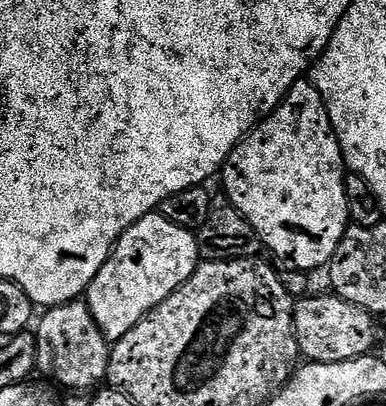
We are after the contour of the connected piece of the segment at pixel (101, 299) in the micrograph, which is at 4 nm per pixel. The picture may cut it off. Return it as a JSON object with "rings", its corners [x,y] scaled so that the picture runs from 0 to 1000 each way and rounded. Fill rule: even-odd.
{"rings":[[[396,525],[326,564],[280,640],[228,704],[223,744],[254,810],[282,835],[313,835],[420,741],[451,724],[518,655],[518,608],[500,571],[451,554],[427,530]]]}

